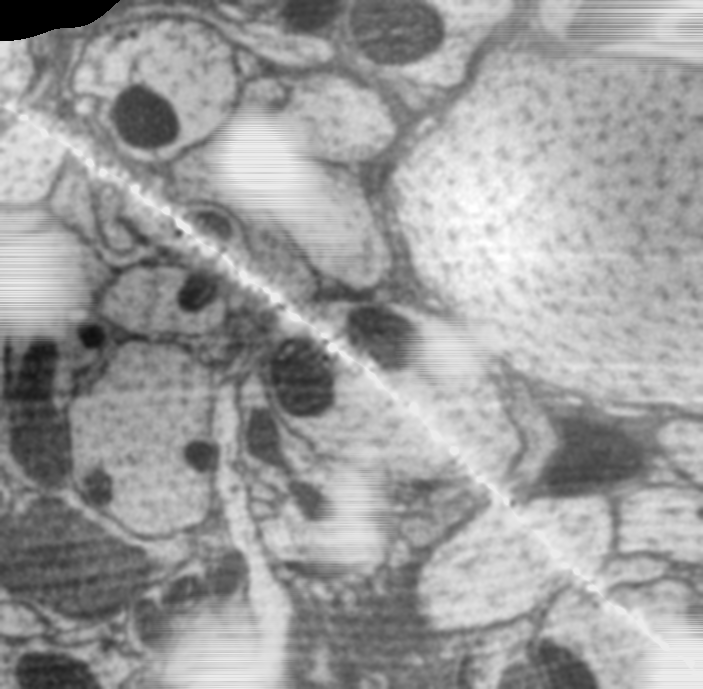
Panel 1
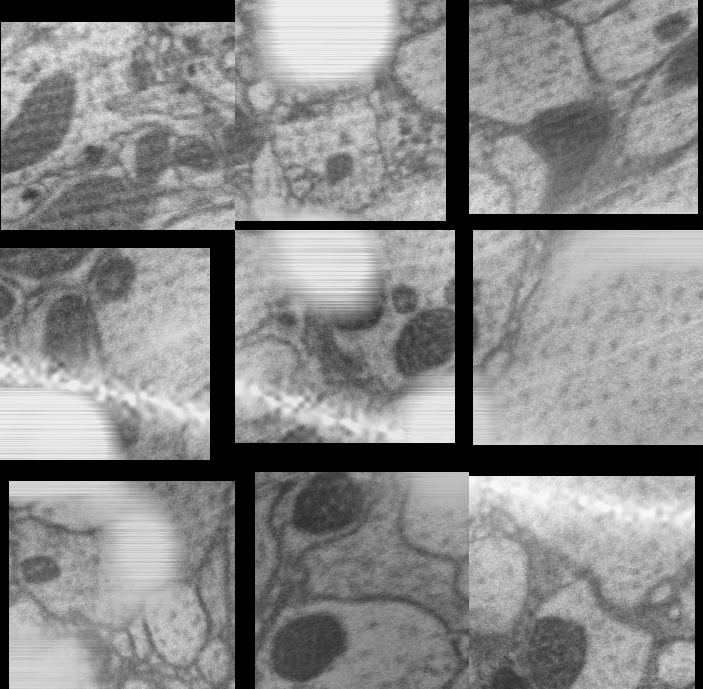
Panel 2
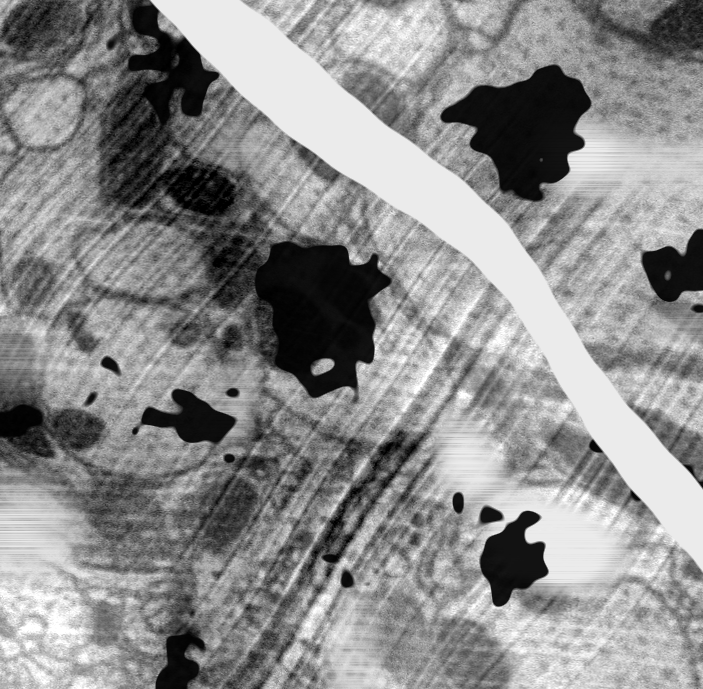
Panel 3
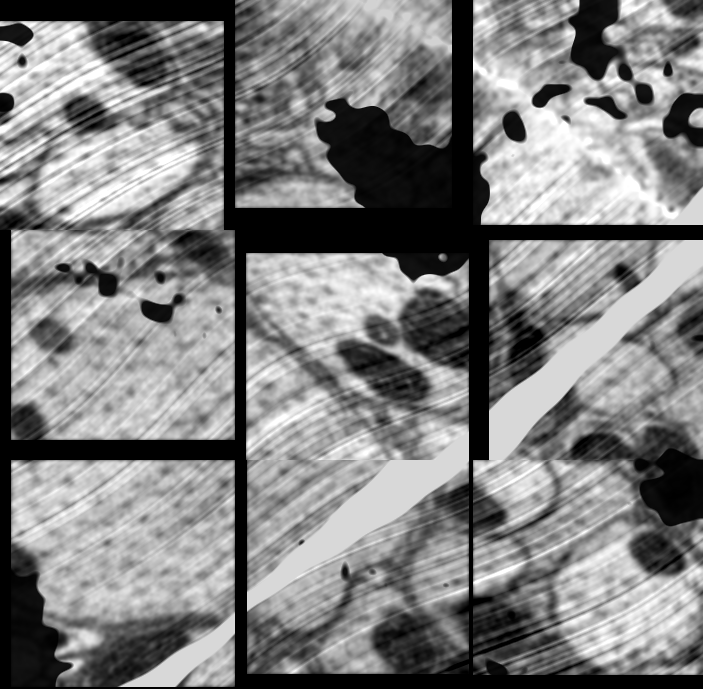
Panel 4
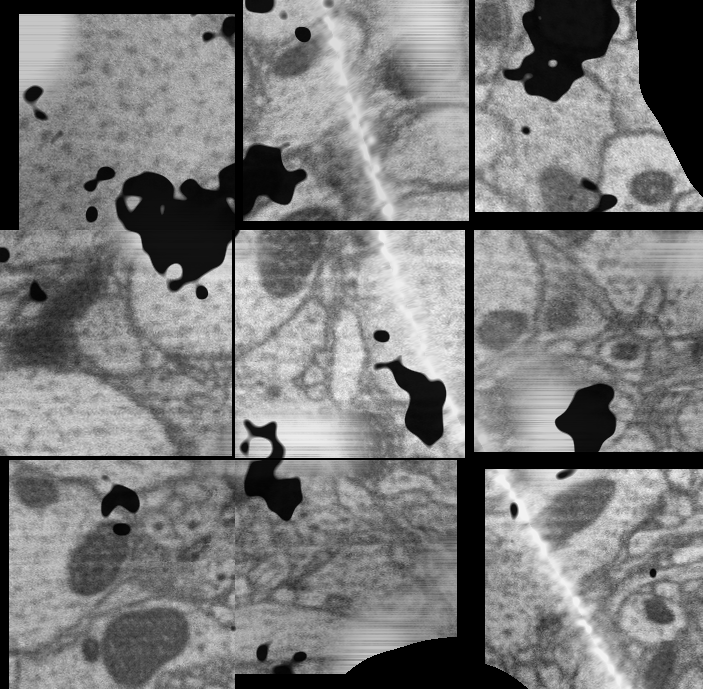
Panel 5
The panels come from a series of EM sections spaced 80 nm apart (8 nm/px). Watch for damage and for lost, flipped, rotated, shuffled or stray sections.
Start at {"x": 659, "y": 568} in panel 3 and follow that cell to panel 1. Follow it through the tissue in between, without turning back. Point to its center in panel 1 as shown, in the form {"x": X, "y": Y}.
{"x": 639, "y": 568}

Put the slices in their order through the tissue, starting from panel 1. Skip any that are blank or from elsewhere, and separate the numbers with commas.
1, 2, 5, 4, 3

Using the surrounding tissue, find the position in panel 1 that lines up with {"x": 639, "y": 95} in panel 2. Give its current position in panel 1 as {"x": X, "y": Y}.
{"x": 670, "y": 472}

